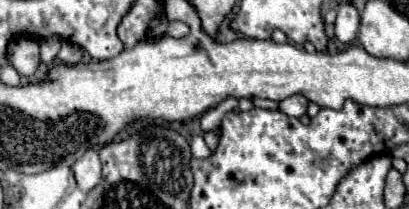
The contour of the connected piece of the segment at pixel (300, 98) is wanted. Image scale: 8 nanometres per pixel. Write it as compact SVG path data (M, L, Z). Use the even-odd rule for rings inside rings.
M292 95L280 101L280 111L290 117L302 117L308 111L308 99L304 95Z

